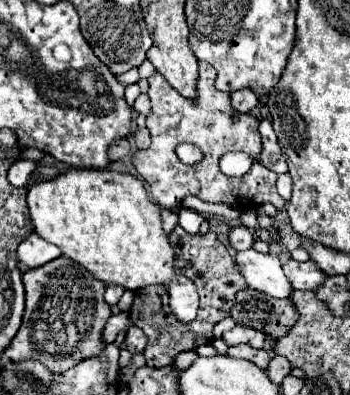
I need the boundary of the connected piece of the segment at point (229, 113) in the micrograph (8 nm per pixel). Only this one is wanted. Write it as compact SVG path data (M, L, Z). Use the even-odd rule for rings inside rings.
M199 62L199 80L197 80L197 94L195 94L195 98L183 98L157 70L147 78L149 80L149 92L147 94L151 98L151 114L147 116L147 128L151 132L151 140L153 142L151 142L151 146L147 150L139 150L135 154L133 164L135 164L137 172L149 184L153 200L161 208L167 208L167 210L177 210L185 196L197 196L203 202L223 202L223 204L229 204L229 206L237 206L241 202L241 210L251 210L253 206L261 206L261 204L273 204L277 210L283 210L287 202L277 194L277 188L275 188L277 174L273 170L265 168L261 162L255 160L251 164L251 170L247 174L239 176L239 178L225 176L219 170L219 158L223 154L227 154L227 152L245 152L251 158L259 158L261 152L263 152L263 144L261 144L261 134L257 130L259 120L253 118L251 114L235 112L233 106L231 106L231 94L215 90L215 86L213 86L215 78L217 78L215 76L215 68L209 62ZM185 142L197 146L203 152L203 160L201 162L197 162L197 164L183 164L177 158L175 148L179 144L185 144Z

